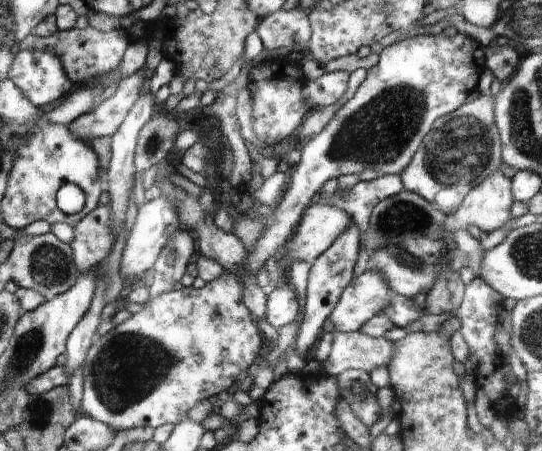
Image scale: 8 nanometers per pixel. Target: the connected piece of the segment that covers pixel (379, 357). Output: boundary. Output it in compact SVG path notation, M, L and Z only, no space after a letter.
M334 330L331 354L320 362L328 374L343 373L347 369L362 370L369 374L377 367L387 367L393 359L393 342L373 338L360 331Z

